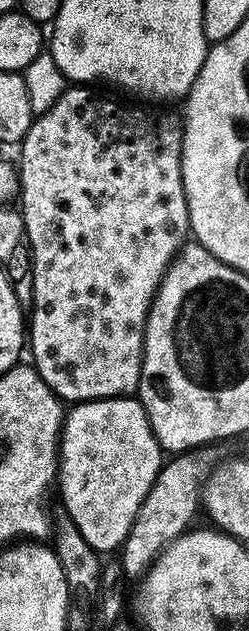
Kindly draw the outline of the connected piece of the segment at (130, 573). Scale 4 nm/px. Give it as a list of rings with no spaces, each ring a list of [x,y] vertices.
[[[174,454],[163,463],[158,471],[152,490],[144,498],[140,510],[134,519],[132,530],[120,549],[120,563],[123,577],[128,581],[137,581],[145,576],[146,571],[154,565],[154,559],[161,554],[171,542],[191,531],[194,519],[203,507],[202,490],[206,477],[212,471],[212,463],[206,454]]]

